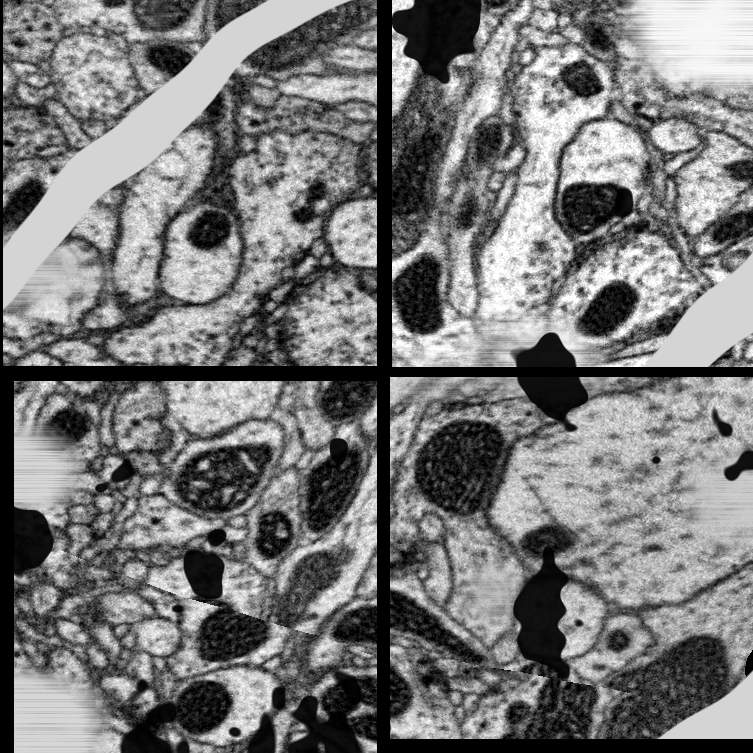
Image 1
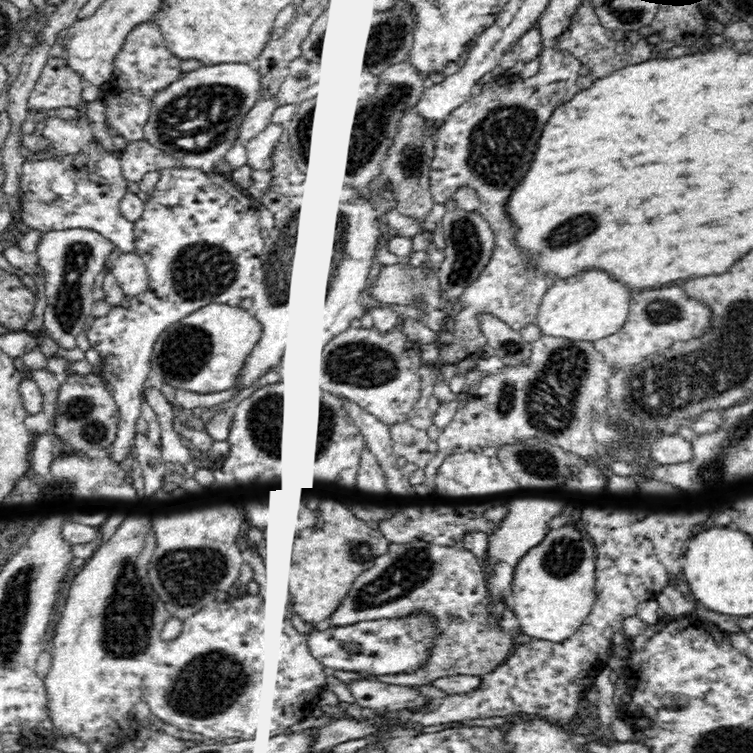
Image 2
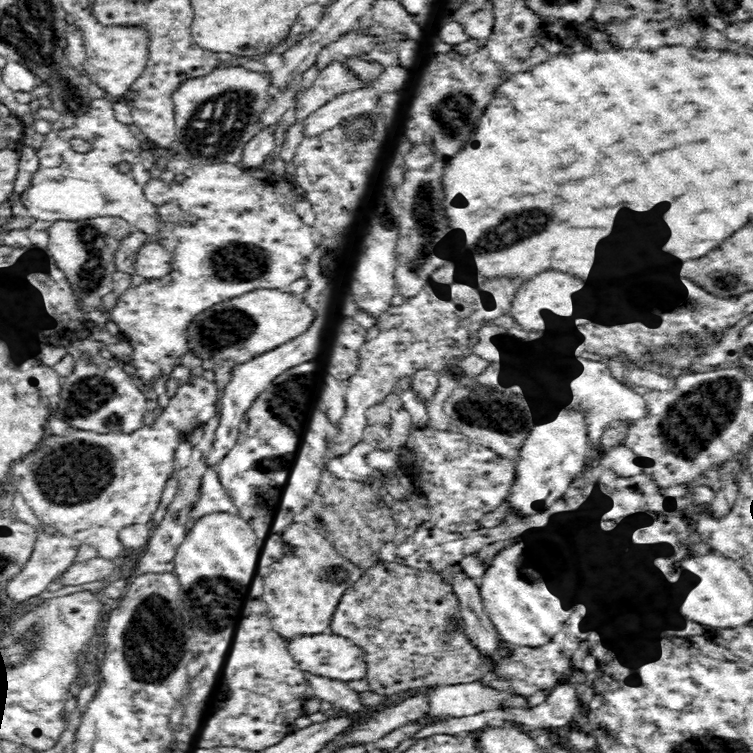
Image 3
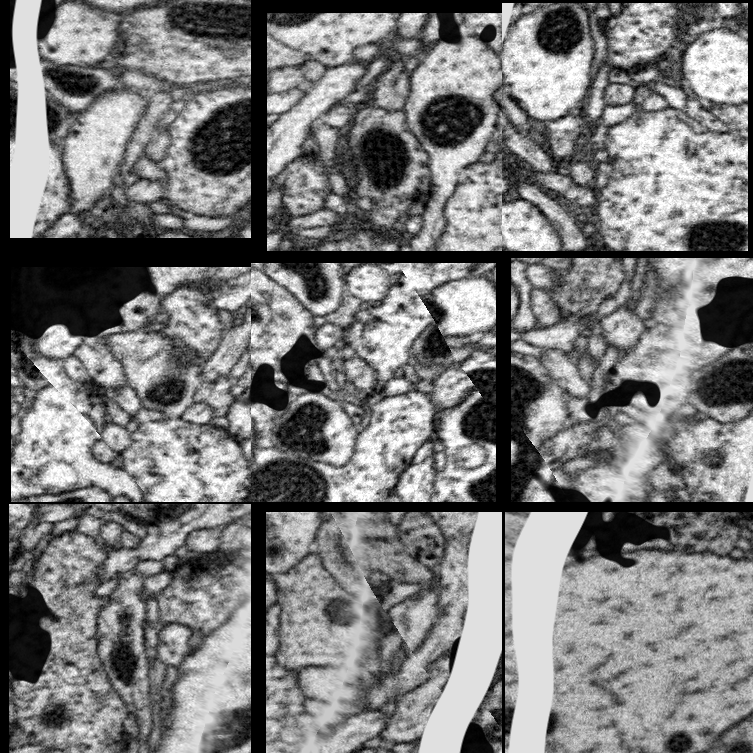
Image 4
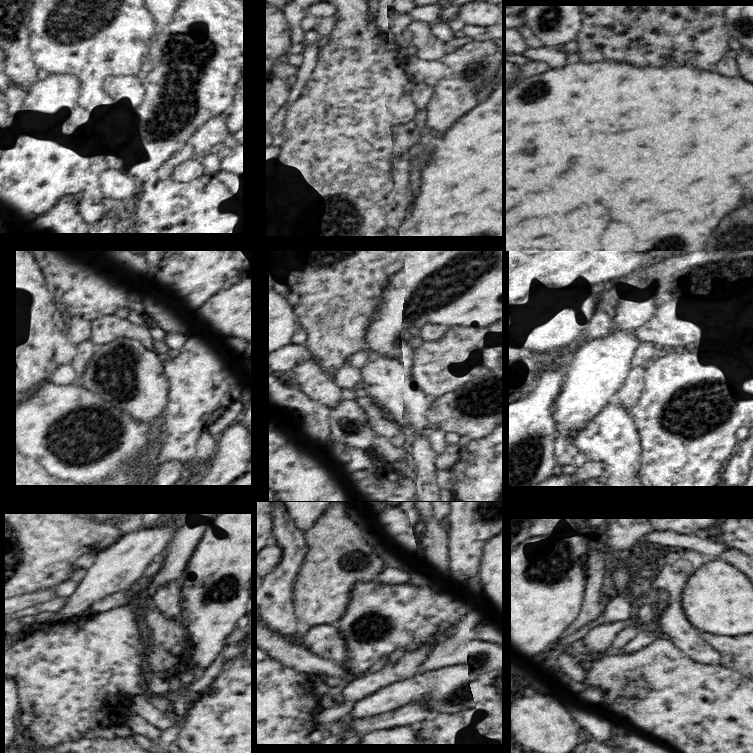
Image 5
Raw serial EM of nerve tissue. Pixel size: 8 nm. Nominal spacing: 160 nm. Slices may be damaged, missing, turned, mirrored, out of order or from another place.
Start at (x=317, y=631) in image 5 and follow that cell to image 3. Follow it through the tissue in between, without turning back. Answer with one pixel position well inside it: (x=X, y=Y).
(x=336, y=658)

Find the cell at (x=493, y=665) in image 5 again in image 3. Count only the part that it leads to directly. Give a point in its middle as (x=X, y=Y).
(x=300, y=746)

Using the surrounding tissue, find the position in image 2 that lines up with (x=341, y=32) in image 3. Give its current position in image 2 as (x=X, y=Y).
(x=308, y=31)

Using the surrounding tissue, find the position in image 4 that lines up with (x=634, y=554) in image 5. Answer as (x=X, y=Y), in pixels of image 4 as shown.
(x=643, y=14)

